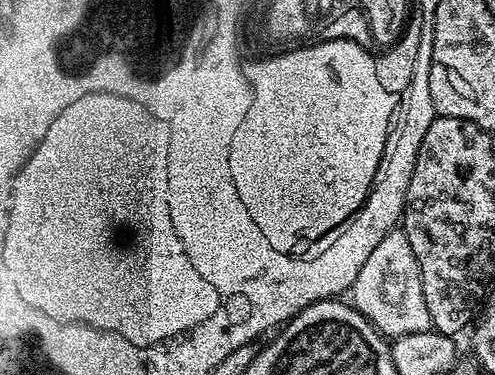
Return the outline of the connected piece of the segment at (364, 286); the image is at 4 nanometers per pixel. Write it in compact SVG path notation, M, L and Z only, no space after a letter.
M402 229L386 233L378 245L366 257L358 277L354 277L350 288L351 306L362 314L372 326L385 337L409 335L433 330L430 309L426 309L426 297L422 293L420 266L410 249L410 237Z

